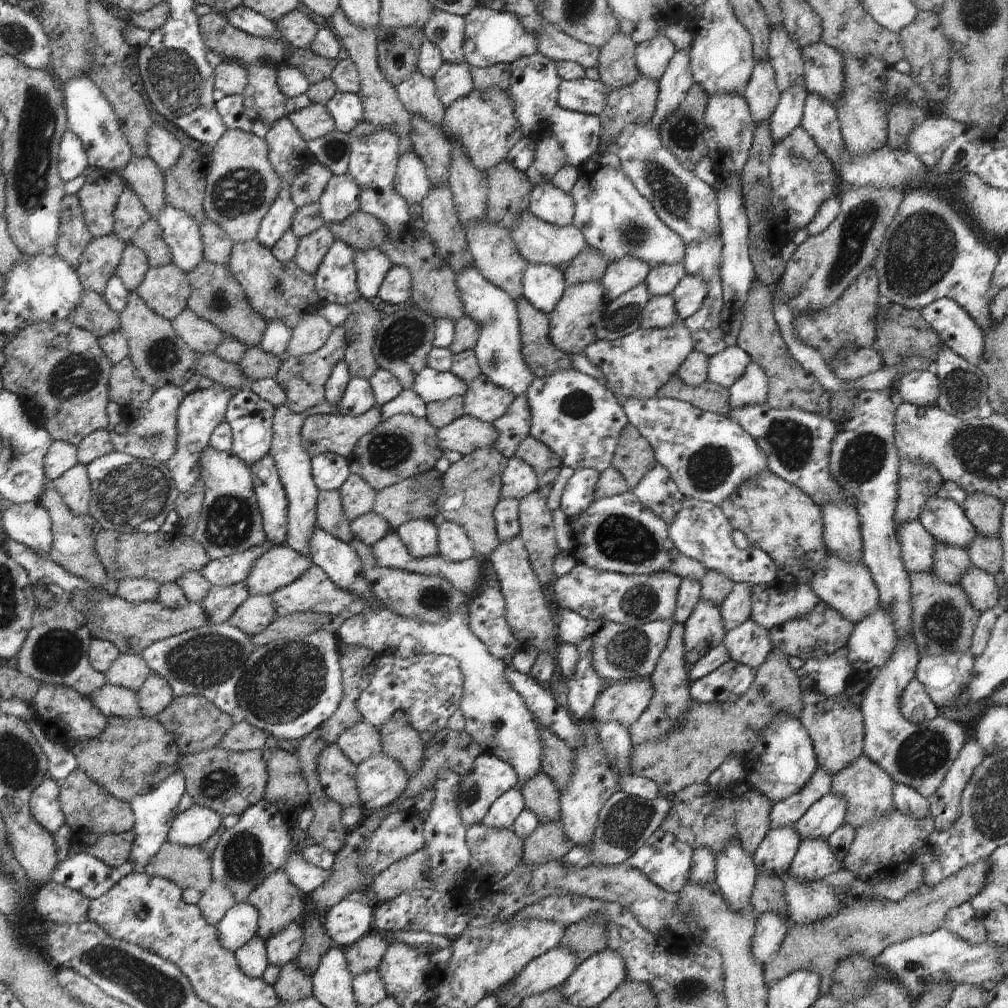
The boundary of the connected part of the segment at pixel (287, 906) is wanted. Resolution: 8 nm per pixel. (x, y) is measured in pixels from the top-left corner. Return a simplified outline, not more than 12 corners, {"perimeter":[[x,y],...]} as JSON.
{"perimeter":[[284,869],[245,900],[259,912],[255,936],[267,941],[300,921],[307,902]]}

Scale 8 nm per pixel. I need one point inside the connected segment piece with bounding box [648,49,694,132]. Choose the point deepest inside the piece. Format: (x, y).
(677, 78)

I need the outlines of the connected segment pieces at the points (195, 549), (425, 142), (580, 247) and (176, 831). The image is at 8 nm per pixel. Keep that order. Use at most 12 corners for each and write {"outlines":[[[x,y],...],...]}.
{"outlines":[[[101,529],[95,549],[117,581],[177,582],[211,561],[183,533]],[[412,115],[411,140],[432,187],[449,186],[451,146],[441,126]],[[528,211],[509,233],[528,263],[556,267],[587,246],[573,224],[557,227]],[[193,804],[174,817],[167,840],[198,847],[220,828]]]}

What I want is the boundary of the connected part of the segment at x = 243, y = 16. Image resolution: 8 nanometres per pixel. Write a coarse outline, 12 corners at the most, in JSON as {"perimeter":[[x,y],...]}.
{"perimeter":[[243,4],[226,11],[232,26],[282,41],[272,21]]}

